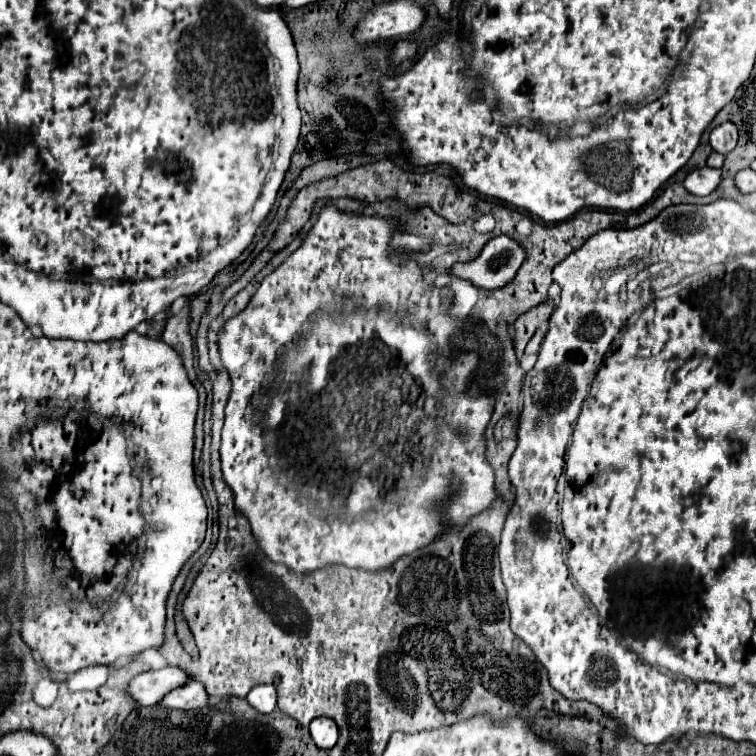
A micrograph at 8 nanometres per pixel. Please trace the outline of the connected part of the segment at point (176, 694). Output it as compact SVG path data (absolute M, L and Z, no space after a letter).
M188 682L188 686L170 690L158 704L168 710L192 710L192 708L206 706L208 694L200 682Z

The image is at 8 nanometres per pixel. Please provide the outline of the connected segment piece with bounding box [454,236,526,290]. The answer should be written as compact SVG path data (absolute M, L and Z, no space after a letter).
M496 236L490 240L480 256L468 264L454 264L454 276L472 282L474 286L482 286L488 290L500 288L508 284L526 258L524 248L506 236Z

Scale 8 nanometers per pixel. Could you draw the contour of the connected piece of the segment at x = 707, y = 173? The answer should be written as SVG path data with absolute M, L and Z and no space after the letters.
M708 166L690 172L684 180L684 188L690 194L696 194L696 196L710 194L712 190L716 190L718 184L720 184L720 170L714 170L714 168L708 168Z

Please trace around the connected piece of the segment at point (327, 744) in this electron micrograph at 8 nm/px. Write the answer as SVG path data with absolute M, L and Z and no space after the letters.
M314 718L310 722L310 734L318 748L330 750L338 740L338 726L332 722L332 718Z

